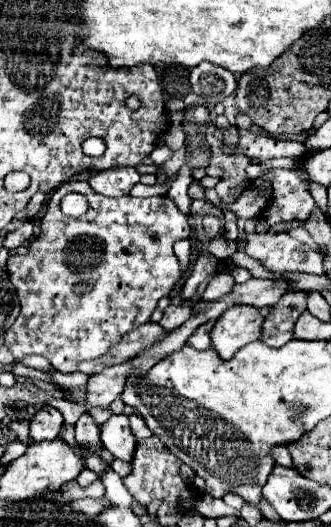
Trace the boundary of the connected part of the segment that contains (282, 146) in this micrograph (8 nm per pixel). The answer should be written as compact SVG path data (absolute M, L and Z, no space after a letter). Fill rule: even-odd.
M237 114L237 130L239 130L239 150L247 154L251 160L267 162L273 158L285 156L303 156L307 150L301 142L293 140L279 140L269 134L255 134L251 132L251 118L245 114Z

